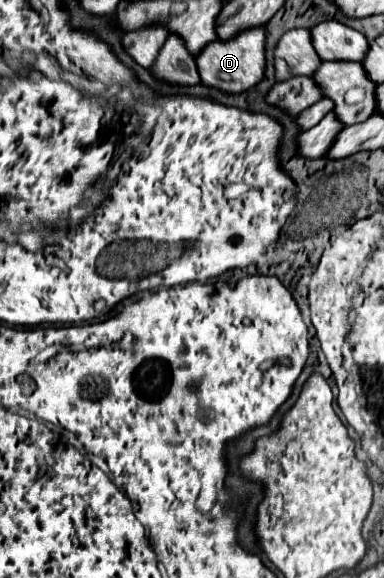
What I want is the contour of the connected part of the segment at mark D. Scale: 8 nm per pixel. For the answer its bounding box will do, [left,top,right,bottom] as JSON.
[196,27,264,95]

